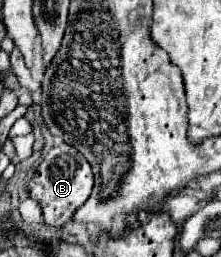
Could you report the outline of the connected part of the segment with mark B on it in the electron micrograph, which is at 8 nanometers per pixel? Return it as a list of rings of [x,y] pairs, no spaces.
[[[58,141],[48,151],[48,155],[44,155],[34,177],[36,177],[36,185],[30,189],[30,195],[32,199],[40,203],[46,225],[56,225],[56,227],[62,227],[70,221],[72,213],[88,201],[92,185],[94,185],[90,163],[72,145],[62,143],[62,141]]]

